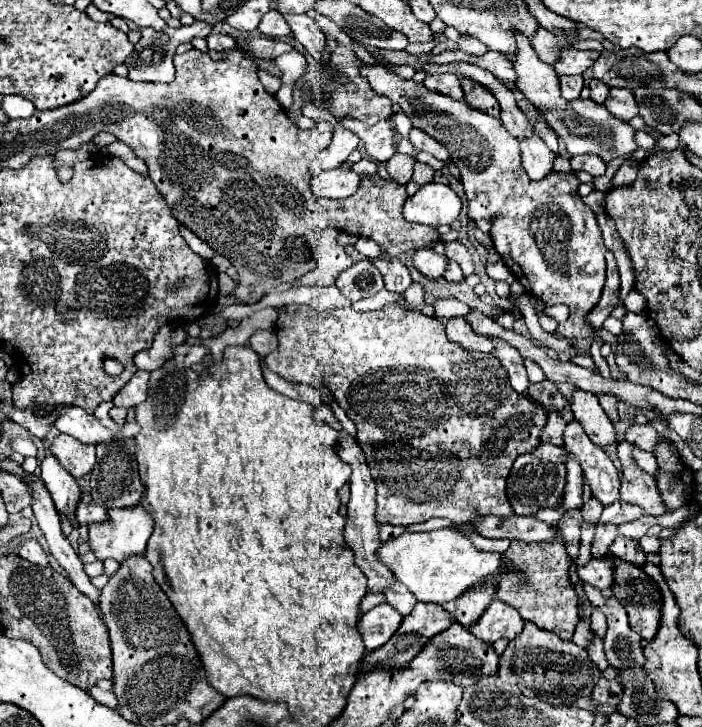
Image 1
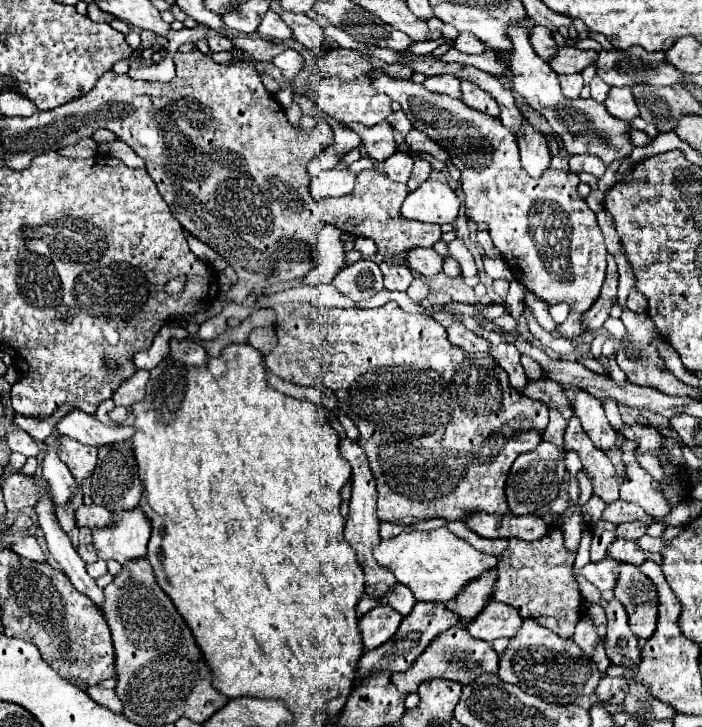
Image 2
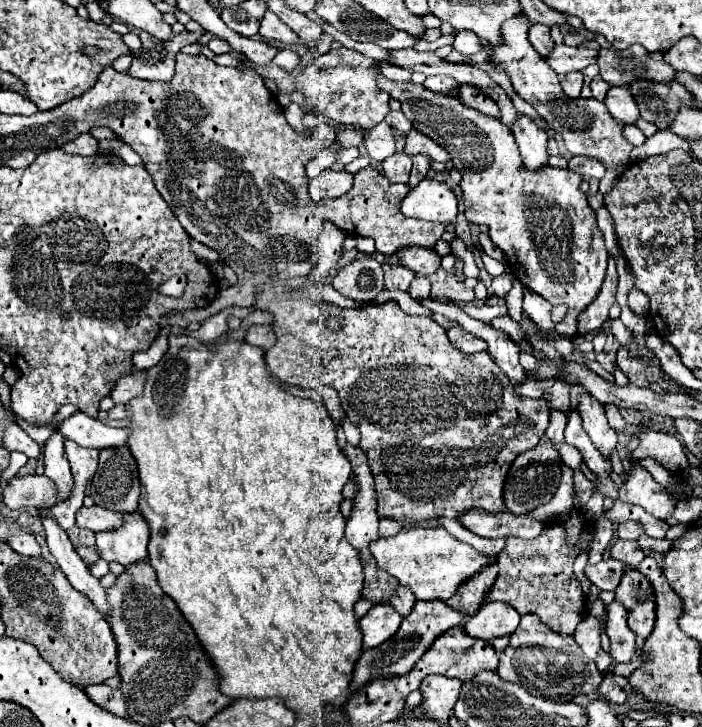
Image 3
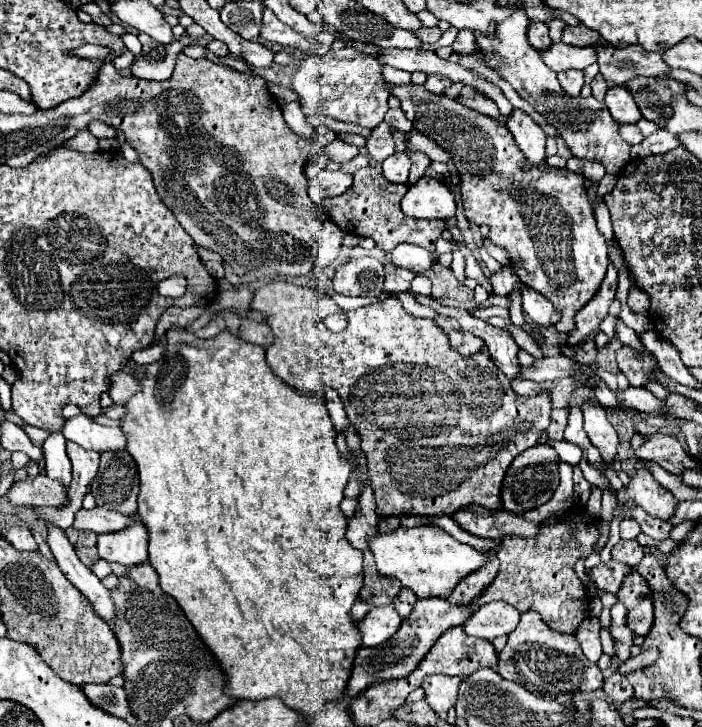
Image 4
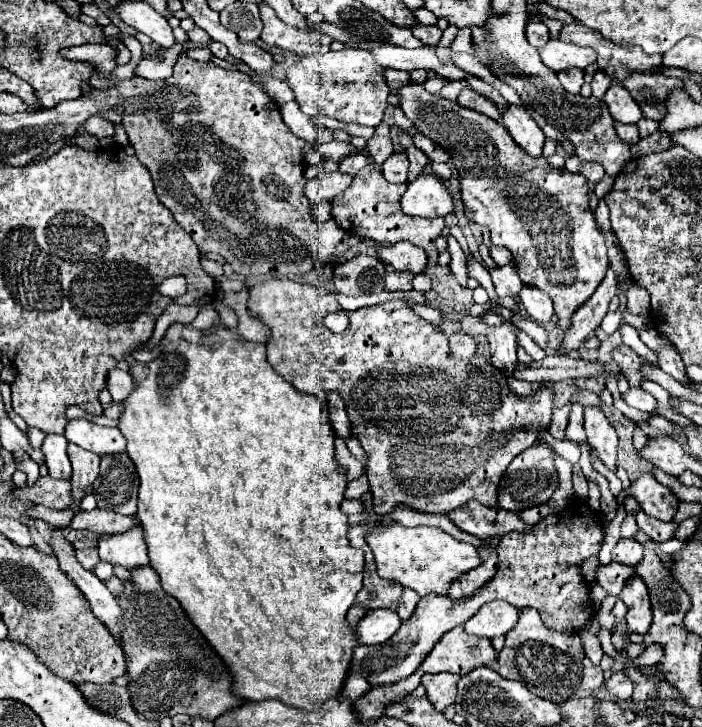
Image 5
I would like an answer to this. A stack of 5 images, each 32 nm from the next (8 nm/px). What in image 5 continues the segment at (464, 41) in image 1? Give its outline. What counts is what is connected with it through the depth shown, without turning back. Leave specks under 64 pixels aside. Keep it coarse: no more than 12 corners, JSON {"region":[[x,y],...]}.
{"region":[[460,28],[450,48],[454,52],[470,52],[470,28]]}

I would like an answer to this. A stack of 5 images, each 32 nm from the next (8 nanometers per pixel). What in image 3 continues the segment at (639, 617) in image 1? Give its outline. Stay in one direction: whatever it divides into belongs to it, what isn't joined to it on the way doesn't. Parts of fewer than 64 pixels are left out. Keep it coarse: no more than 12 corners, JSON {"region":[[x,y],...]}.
{"region":[[628,568],[616,590],[630,630],[646,638],[654,624],[650,582]]}

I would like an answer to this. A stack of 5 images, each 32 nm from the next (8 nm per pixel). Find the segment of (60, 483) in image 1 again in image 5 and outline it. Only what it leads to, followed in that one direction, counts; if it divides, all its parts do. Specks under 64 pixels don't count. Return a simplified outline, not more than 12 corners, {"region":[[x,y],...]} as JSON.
{"region":[[48,434],[42,442],[52,478],[70,478],[68,440]]}

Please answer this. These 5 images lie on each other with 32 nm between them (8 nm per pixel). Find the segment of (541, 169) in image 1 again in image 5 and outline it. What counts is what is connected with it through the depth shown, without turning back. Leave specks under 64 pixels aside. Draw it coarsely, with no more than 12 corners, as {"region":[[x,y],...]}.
{"region":[[520,104],[500,110],[502,124],[530,156],[542,156],[544,132]]}

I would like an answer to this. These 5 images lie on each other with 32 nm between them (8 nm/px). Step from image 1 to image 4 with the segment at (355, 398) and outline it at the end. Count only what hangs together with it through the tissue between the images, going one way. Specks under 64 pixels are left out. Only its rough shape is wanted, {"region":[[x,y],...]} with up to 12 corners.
{"region":[[268,282],[266,360],[334,388],[378,516],[500,510],[550,424],[398,298]]}

